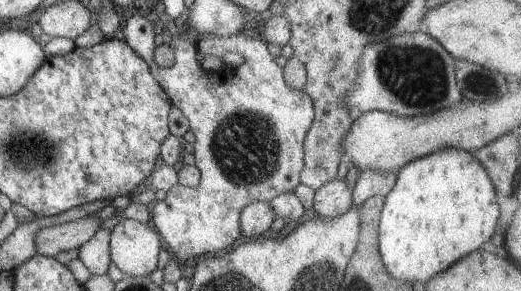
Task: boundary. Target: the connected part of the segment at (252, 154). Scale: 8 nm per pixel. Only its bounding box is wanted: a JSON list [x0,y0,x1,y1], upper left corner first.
[122,16,313,265]

